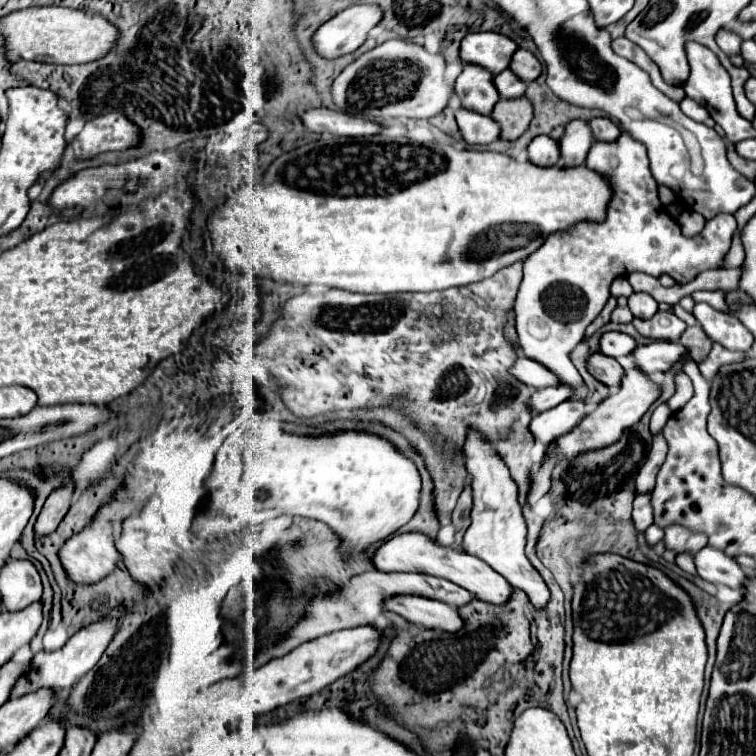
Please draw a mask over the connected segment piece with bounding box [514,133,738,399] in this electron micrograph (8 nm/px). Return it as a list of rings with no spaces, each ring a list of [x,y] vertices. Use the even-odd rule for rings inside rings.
[[[626,133],[614,143],[594,143],[584,165],[602,175],[612,187],[606,219],[602,223],[576,223],[568,231],[548,235],[524,261],[524,279],[514,303],[522,353],[552,371],[558,383],[572,383],[572,387],[576,387],[572,399],[582,399],[586,385],[568,353],[584,339],[586,327],[602,311],[610,297],[614,277],[634,271],[658,277],[666,273],[676,283],[688,283],[700,271],[720,267],[726,249],[730,249],[732,235],[738,229],[734,215],[728,213],[706,221],[706,227],[694,239],[684,237],[680,225],[662,209],[658,183],[648,169],[646,149]]]

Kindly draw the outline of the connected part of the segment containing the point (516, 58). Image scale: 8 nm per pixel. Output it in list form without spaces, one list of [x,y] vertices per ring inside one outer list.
[[[518,49],[512,55],[510,71],[514,71],[514,75],[518,75],[520,79],[524,79],[528,83],[528,81],[534,81],[542,73],[542,65],[540,65],[540,61],[530,51]]]

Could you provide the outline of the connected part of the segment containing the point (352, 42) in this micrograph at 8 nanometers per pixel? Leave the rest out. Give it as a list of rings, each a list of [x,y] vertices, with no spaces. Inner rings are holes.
[[[376,5],[348,7],[316,29],[312,35],[312,45],[320,57],[338,59],[356,51],[380,19],[382,11]]]

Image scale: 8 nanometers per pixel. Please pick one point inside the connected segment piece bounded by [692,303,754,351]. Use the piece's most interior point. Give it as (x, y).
(723, 328)

